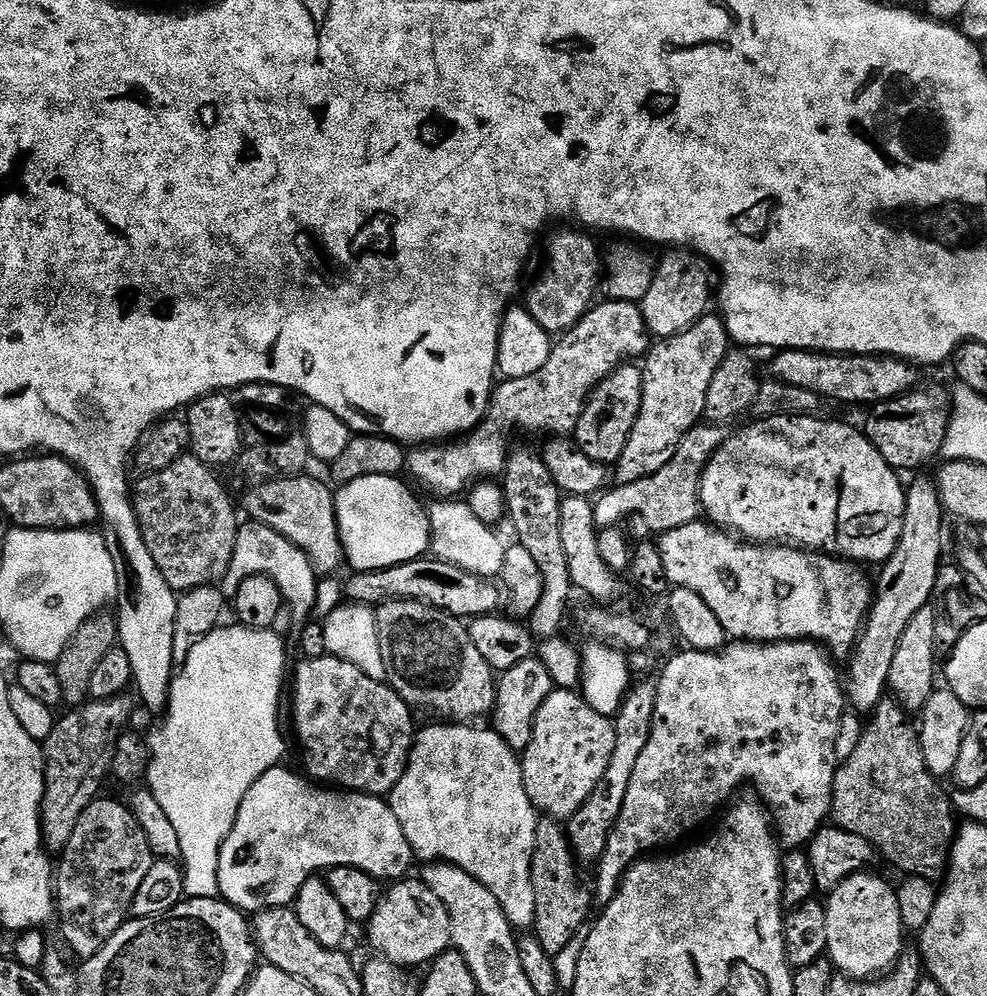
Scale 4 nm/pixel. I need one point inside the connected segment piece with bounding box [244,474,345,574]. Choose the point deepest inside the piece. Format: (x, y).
(302, 509)

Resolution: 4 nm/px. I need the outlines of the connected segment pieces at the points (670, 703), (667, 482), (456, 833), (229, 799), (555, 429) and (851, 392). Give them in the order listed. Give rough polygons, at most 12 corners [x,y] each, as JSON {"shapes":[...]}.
{"shapes":[[[810,640],[683,651],[596,871],[747,780],[781,849],[829,823],[846,688]],[[701,422],[658,474],[609,487],[597,529],[634,514],[656,534],[697,523],[723,427]],[[491,727],[417,731],[390,793],[417,861],[536,922],[538,813]],[[217,626],[182,665],[146,786],[187,899],[217,899],[277,767],[281,637]],[[605,299],[538,374],[501,379],[477,428],[406,456],[436,498],[499,477],[512,431],[571,437],[588,395],[639,361],[639,303]],[[780,350],[775,379],[825,401],[880,404],[917,387],[897,356]]]}

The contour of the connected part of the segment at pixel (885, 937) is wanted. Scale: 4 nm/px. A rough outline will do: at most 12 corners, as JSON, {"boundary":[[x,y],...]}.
{"boundary":[[871,871],[826,896],[827,957],[853,980],[896,967],[906,929]]}

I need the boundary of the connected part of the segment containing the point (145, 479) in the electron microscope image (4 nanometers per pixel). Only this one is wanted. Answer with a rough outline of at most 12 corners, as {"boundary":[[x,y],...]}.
{"boundary":[[185,454],[133,485],[166,584],[223,581],[240,529],[211,467]]}

